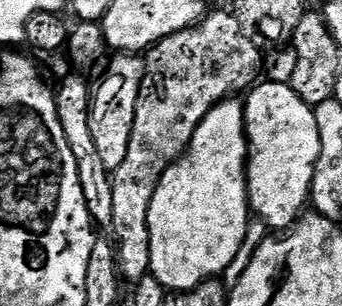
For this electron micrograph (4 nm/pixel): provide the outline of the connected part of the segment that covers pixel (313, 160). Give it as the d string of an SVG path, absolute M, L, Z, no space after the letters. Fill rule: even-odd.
M259 82L244 99L248 144L246 190L250 192L251 212L262 219L271 232L282 233L302 218L311 202L310 190L320 157L320 129L316 125L314 107L303 101L289 83L265 82Z

